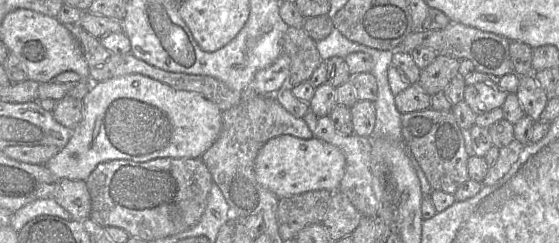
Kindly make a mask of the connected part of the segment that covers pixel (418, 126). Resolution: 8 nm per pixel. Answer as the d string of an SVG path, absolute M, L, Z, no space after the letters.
M428 108L401 115L402 140L412 157L425 173L433 190L454 194L467 180L468 158L461 128L451 110L440 111Z

